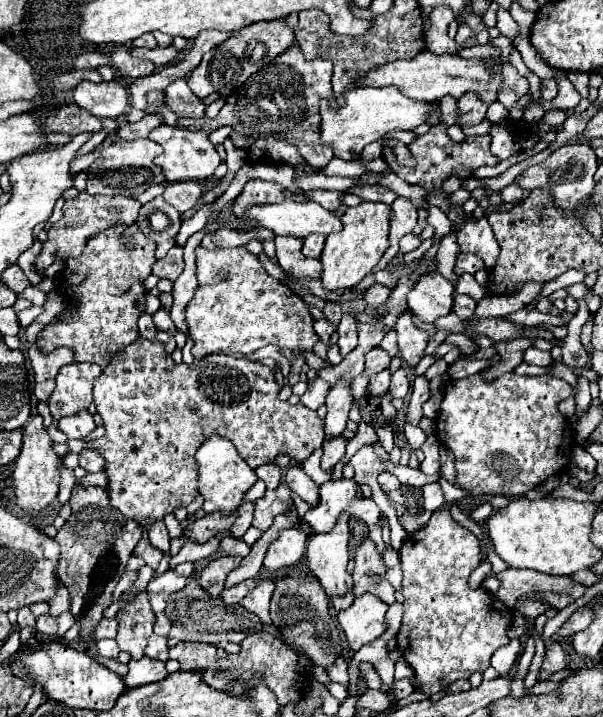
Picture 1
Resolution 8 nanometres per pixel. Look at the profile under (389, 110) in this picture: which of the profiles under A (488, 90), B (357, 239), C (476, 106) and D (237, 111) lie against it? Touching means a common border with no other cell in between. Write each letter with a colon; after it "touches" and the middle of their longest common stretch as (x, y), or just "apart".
A: touches (399, 90)
B: apart
C: apart
D: touches (320, 122)

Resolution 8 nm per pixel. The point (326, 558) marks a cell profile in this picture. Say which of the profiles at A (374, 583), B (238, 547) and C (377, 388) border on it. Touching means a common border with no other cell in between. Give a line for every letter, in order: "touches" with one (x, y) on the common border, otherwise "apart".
A: touches (352, 581)
B: apart
C: apart

